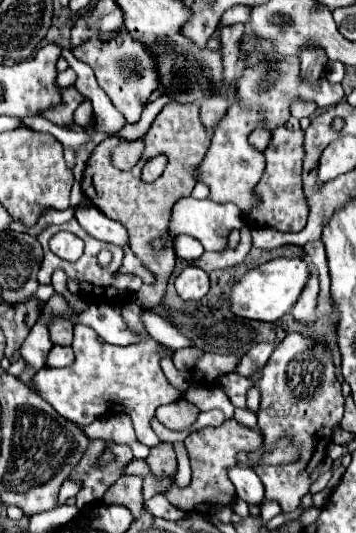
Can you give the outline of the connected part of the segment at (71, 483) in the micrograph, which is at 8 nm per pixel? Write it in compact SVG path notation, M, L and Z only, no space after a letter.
M67 479L63 485L61 485L61 491L59 491L59 503L65 503L69 497L75 497L81 489L81 483L75 481L75 479Z

